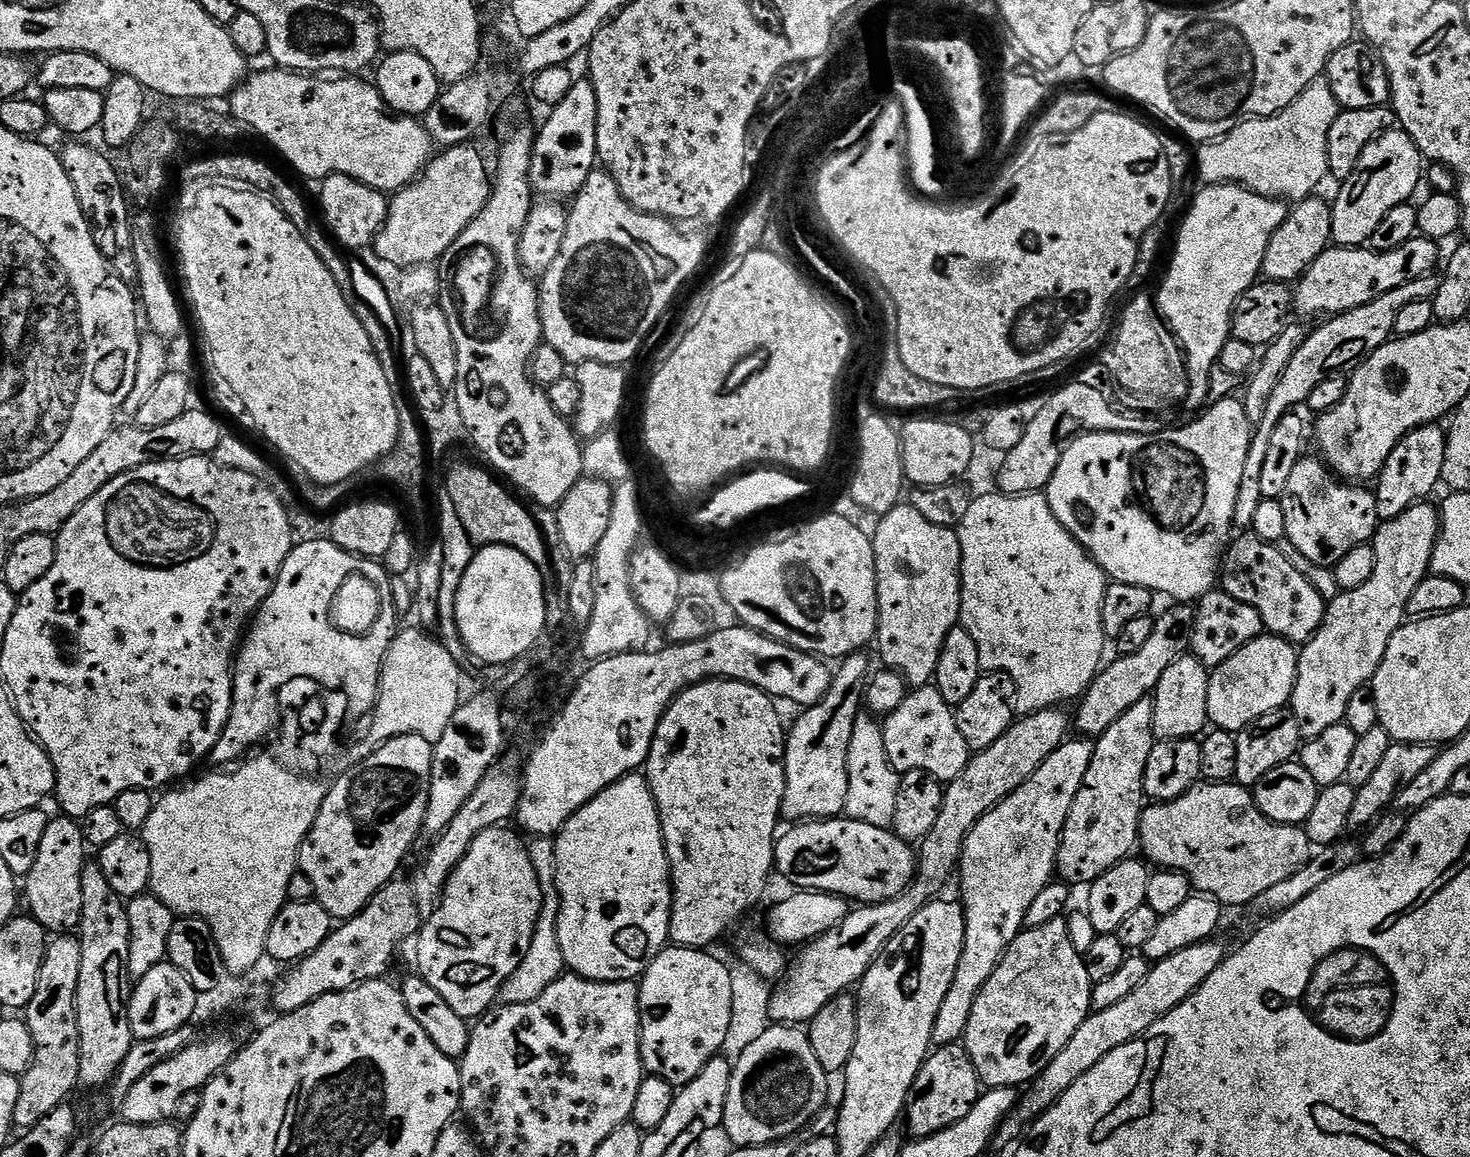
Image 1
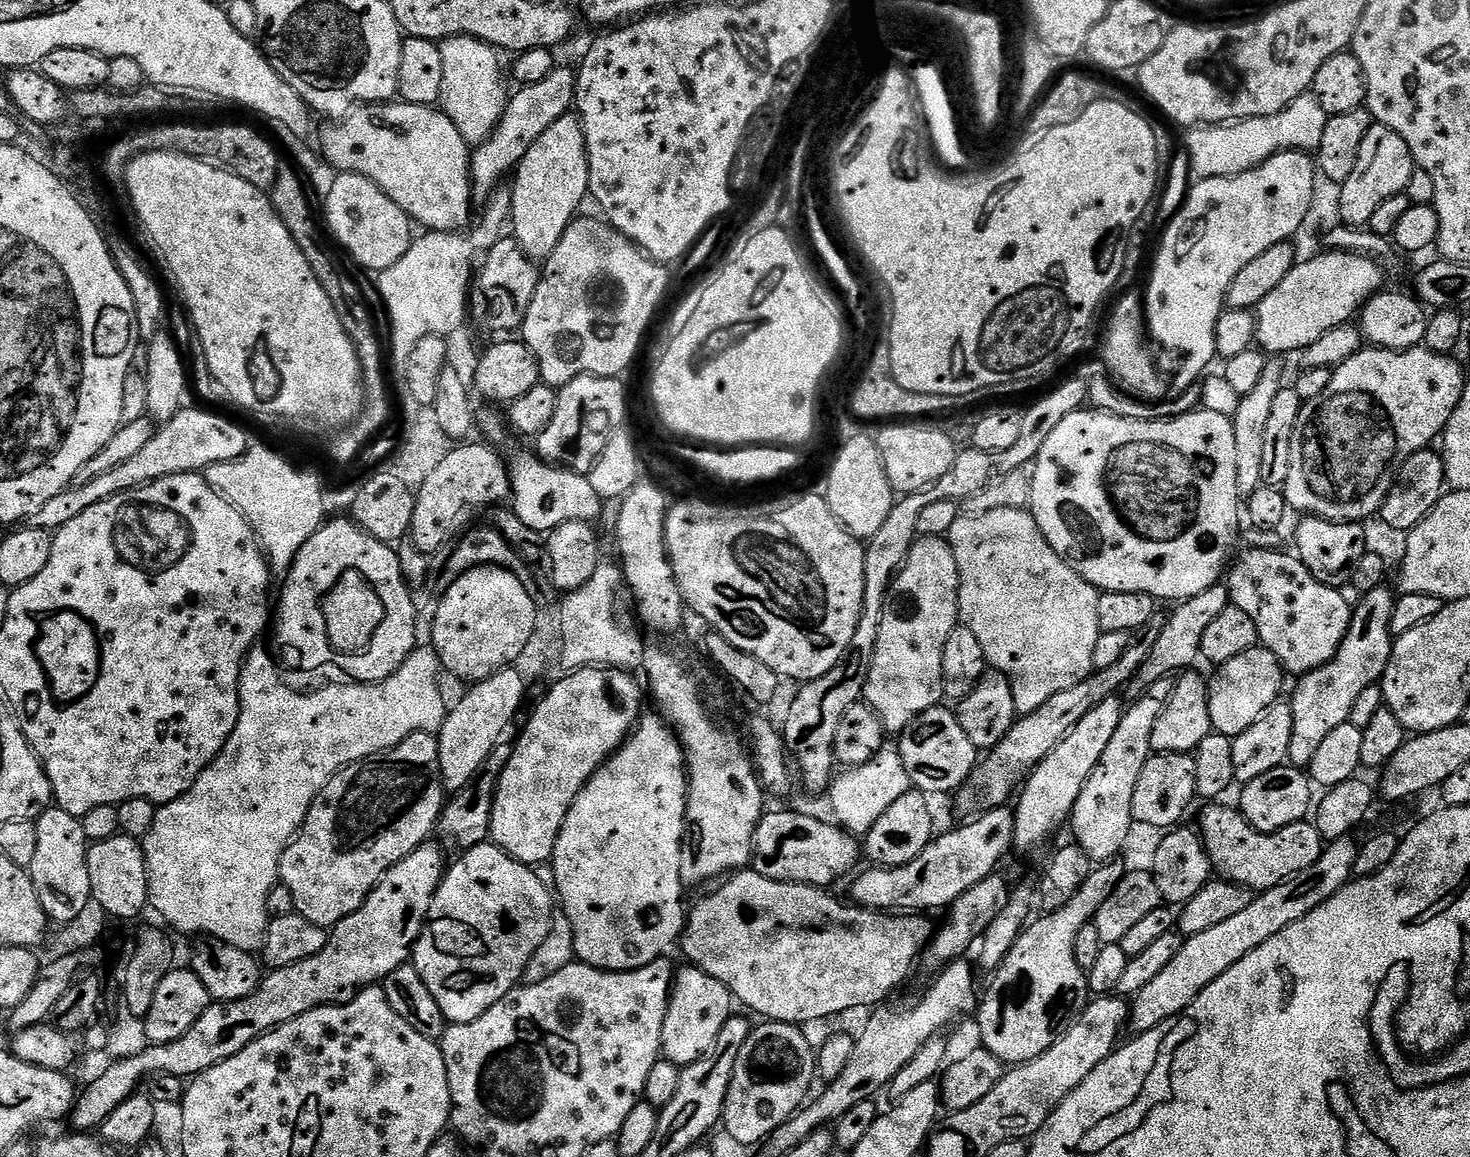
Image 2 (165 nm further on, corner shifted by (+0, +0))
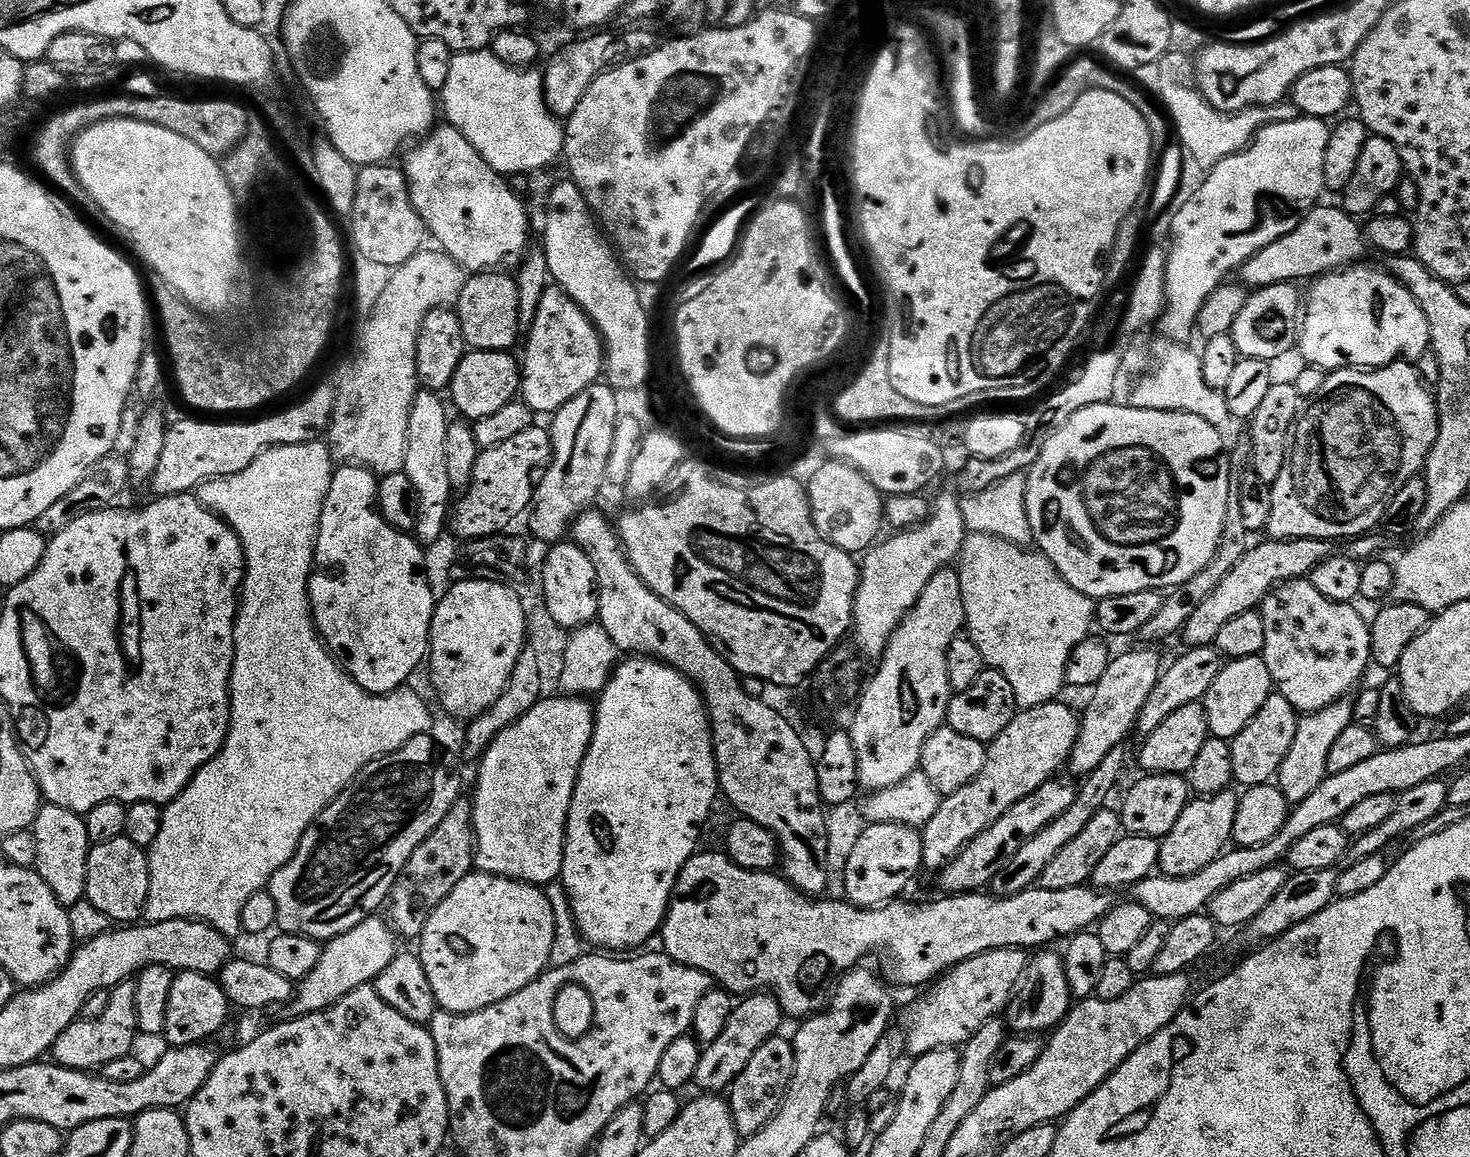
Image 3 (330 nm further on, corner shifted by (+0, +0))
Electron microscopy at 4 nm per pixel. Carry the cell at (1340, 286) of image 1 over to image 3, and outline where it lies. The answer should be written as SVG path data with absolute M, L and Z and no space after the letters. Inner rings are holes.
M1279 284L1257 288L1249 295L1231 330L1243 359L1270 361L1297 347L1302 323L1302 292L1298 289L1296 284Z

